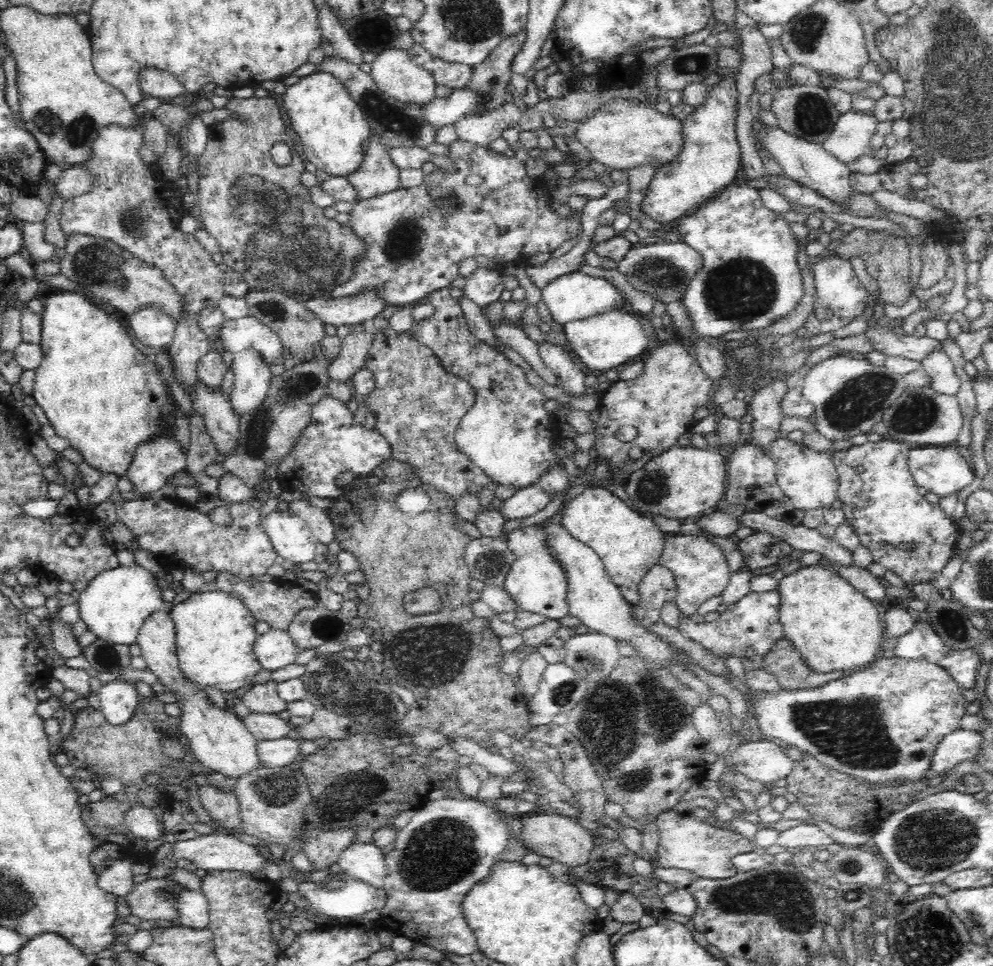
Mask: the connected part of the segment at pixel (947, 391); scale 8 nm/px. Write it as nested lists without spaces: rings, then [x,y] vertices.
[[[943,350],[932,352],[928,358],[921,363],[929,378],[929,387],[938,394],[955,396],[960,388],[960,379],[954,371],[954,364]]]

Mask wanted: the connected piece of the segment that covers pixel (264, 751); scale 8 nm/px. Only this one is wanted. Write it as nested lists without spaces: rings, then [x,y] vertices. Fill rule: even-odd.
[[[262,740],[257,742],[257,750],[262,765],[266,768],[286,767],[300,756],[300,740]]]

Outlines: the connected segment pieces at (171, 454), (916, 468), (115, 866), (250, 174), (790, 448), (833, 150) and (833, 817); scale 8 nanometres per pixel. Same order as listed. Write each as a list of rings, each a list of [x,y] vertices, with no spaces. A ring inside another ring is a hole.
[[[160,434],[156,440],[138,446],[132,466],[125,474],[131,482],[129,497],[155,496],[170,476],[185,470],[186,454],[174,434]]]
[[[948,446],[912,448],[908,467],[918,486],[938,498],[950,498],[968,488],[975,473],[958,450]]]
[[[116,859],[116,862],[107,863],[106,869],[98,874],[98,886],[116,897],[128,897],[139,879],[132,872],[132,866],[134,866],[132,860]]]
[[[272,93],[260,98],[233,97],[225,107],[230,116],[209,126],[209,140],[199,159],[198,202],[202,228],[218,242],[225,267],[240,273],[251,290],[284,292],[300,302],[326,298],[336,286],[354,278],[358,264],[368,254],[368,243],[349,225],[343,226],[335,219],[327,218],[324,210],[312,202],[308,189],[299,181],[305,172],[304,164],[274,165],[270,155],[272,145],[284,142],[294,148],[294,142],[286,133],[282,112]]]
[[[775,438],[766,448],[767,454],[775,462],[777,483],[796,508],[804,510],[830,509],[836,502],[839,487],[837,468],[833,455],[828,451],[816,452],[802,442],[792,442],[788,438]]]
[[[851,109],[840,115],[822,146],[836,161],[844,165],[852,164],[870,148],[870,138],[877,132],[878,123],[874,114],[866,116]]]
[[[804,753],[800,760],[795,760],[790,772],[785,776],[786,790],[796,796],[796,800],[809,812],[809,821],[824,820],[840,830],[868,828],[878,830],[892,814],[908,808],[916,796],[914,784],[918,779],[894,779],[885,783],[858,781],[856,777],[842,773],[820,763],[812,754]]]

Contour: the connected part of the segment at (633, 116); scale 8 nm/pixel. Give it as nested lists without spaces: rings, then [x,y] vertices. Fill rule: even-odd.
[[[616,97],[600,103],[592,114],[580,119],[576,140],[590,151],[596,162],[624,173],[648,162],[664,166],[678,156],[684,144],[682,120],[670,113],[660,113],[654,105]]]

